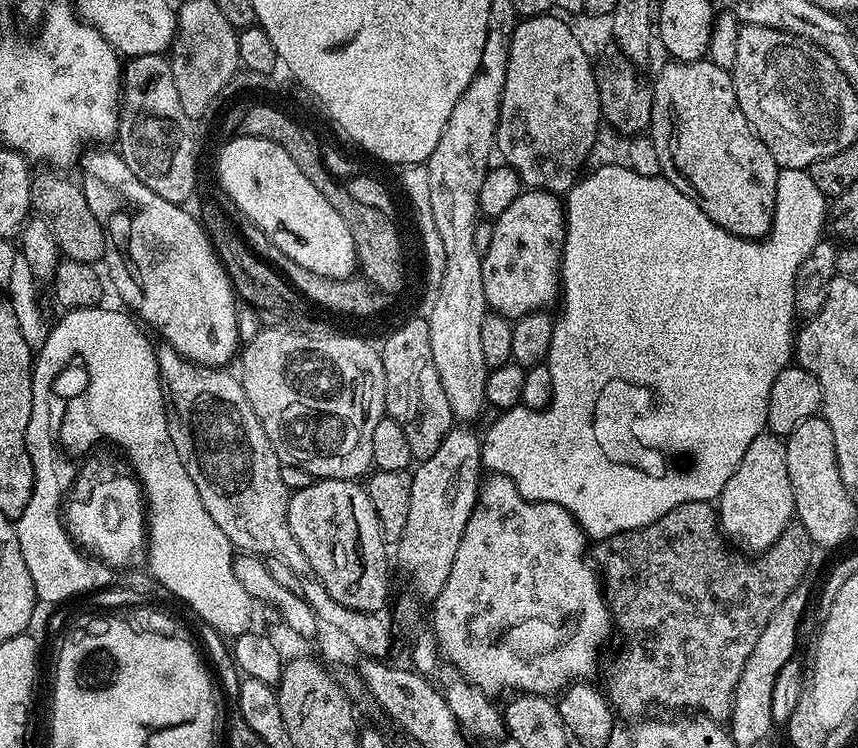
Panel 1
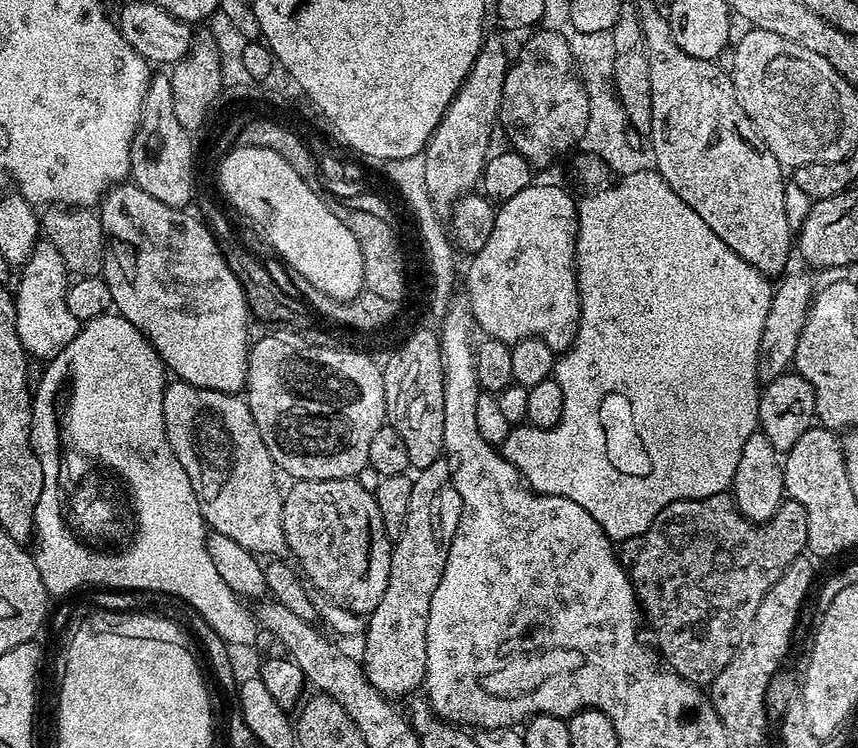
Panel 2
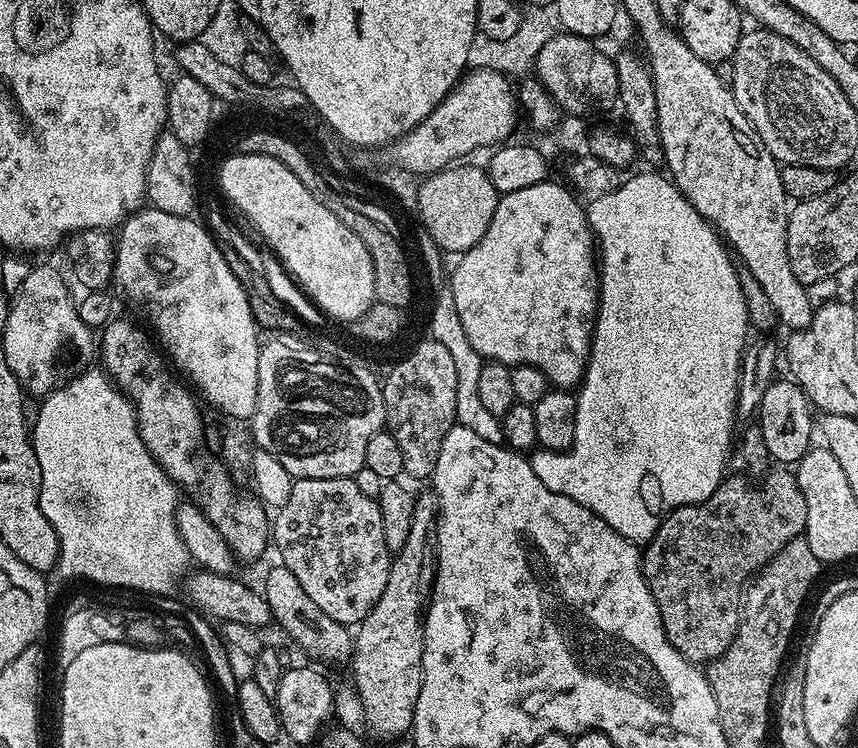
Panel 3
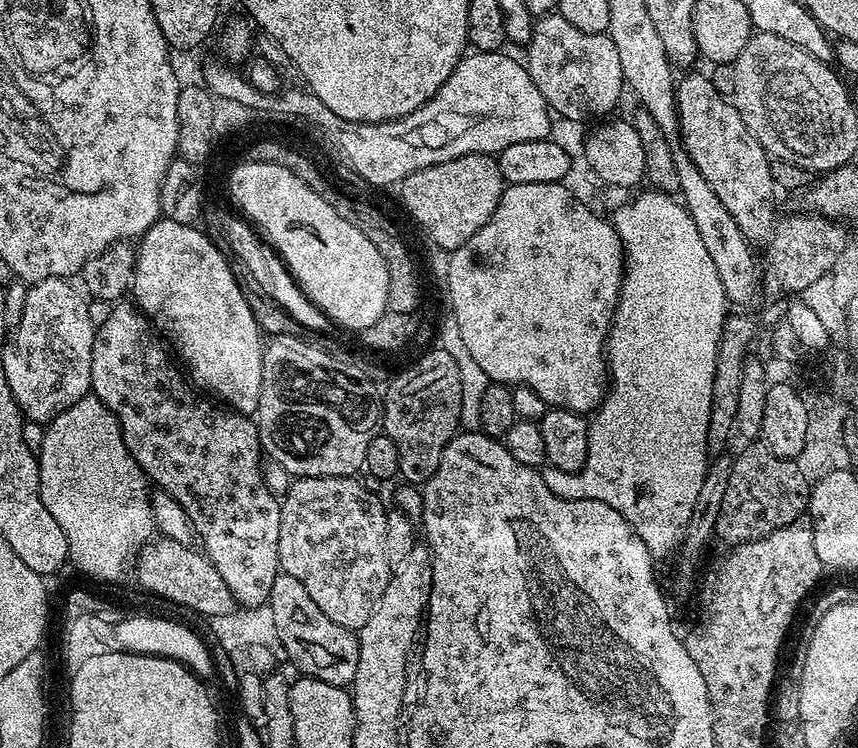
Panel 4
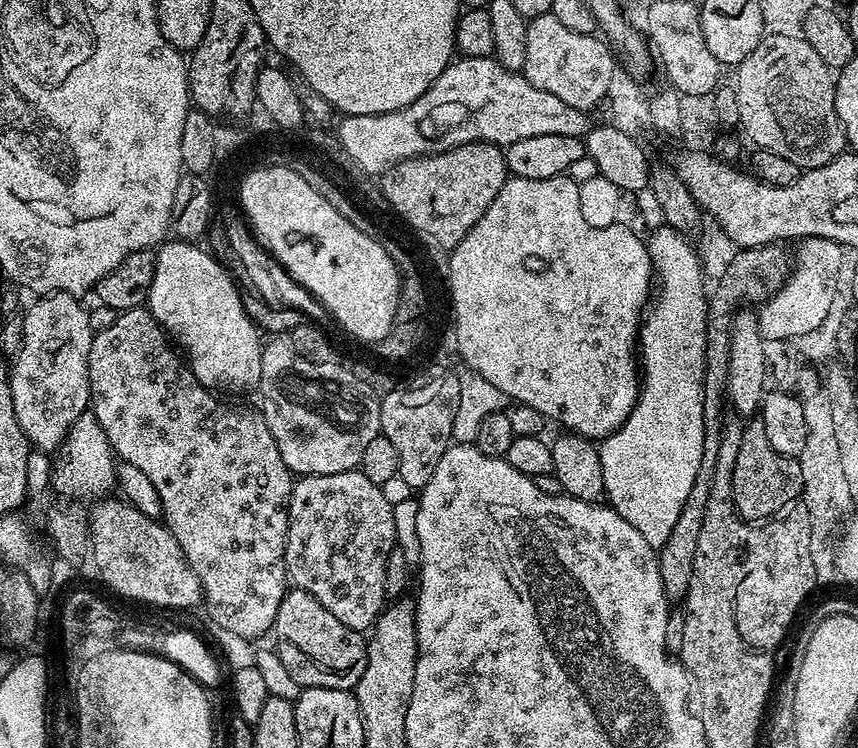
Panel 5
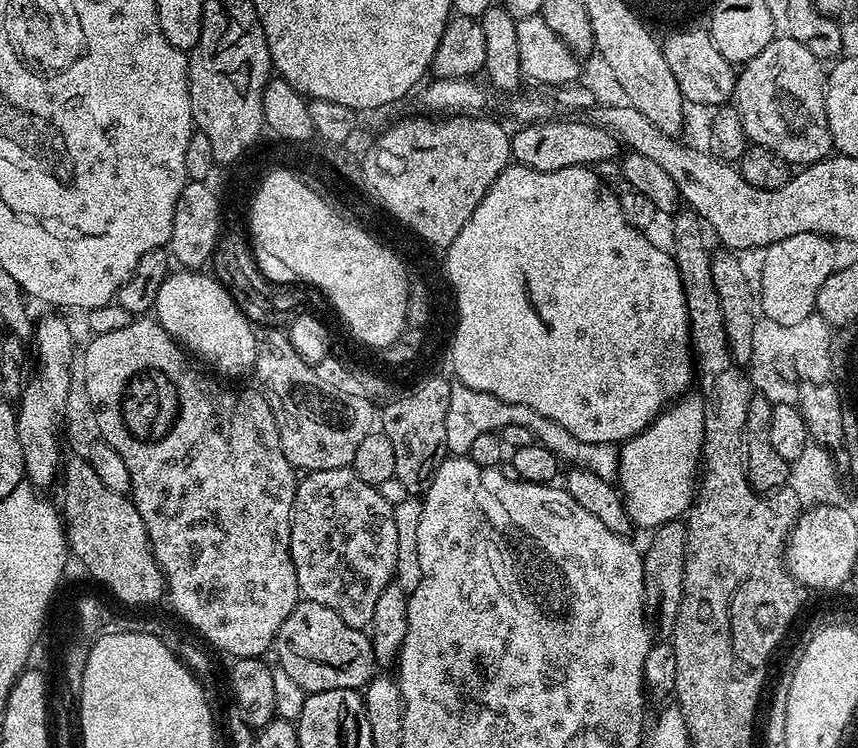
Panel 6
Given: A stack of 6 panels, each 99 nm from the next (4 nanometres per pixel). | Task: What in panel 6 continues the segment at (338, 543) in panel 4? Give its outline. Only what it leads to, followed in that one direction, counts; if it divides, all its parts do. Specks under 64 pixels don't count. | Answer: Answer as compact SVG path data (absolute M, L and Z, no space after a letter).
M351 467L309 472L297 483L294 494L294 510L290 522L290 554L294 562L294 574L298 578L301 597L334 610L334 614L338 614L338 618L342 618L342 622L346 622L346 626L354 626L361 630L367 629L371 625L374 618L374 605L378 602L382 590L386 590L386 586L393 583L398 562L398 526L394 526L394 504L391 499L388 501L380 492L383 491L377 485L362 482L362 478L358 478L358 474L352 471Z

